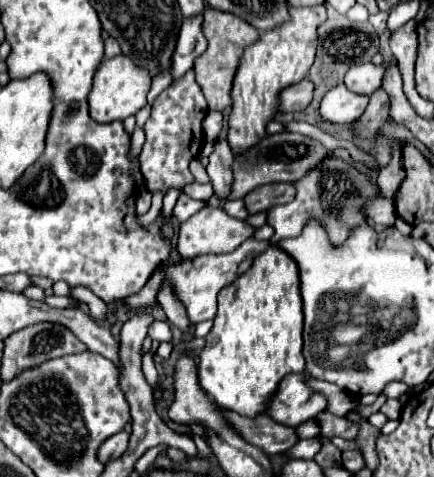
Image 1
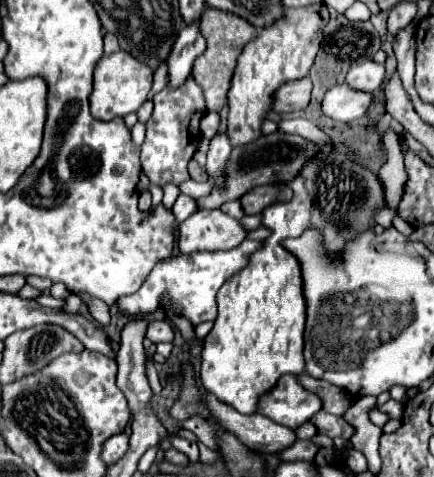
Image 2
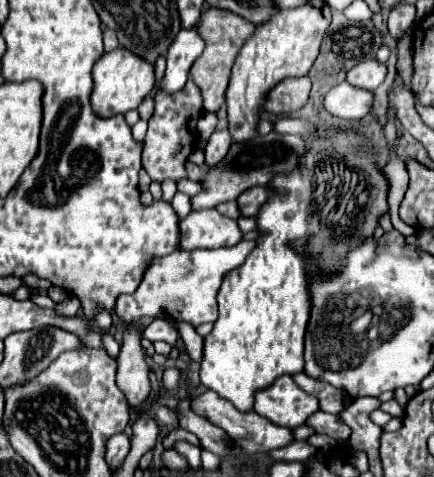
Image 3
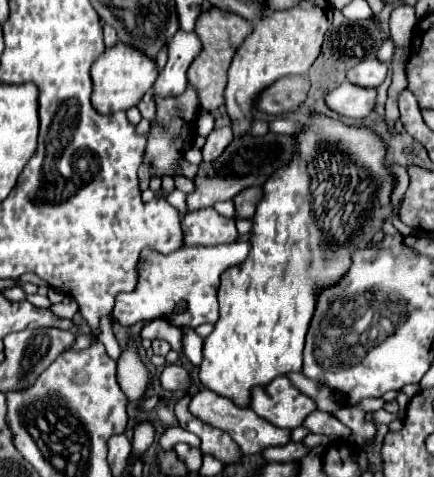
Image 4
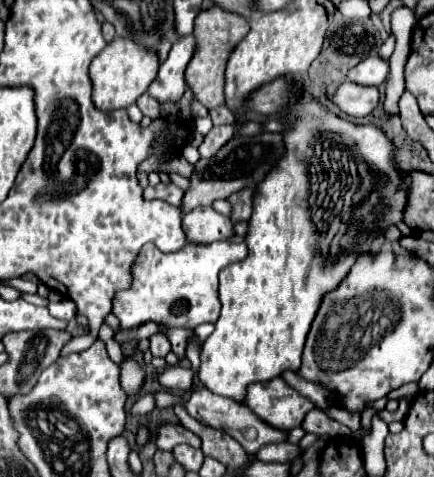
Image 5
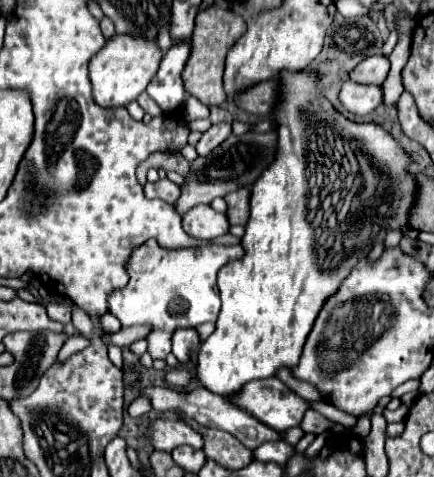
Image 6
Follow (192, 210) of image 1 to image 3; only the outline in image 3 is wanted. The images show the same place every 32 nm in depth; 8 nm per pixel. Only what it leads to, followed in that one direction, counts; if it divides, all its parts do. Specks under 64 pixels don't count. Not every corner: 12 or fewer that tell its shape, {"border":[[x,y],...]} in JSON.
{"border":[[176,192],[170,204],[180,218],[190,212],[190,196]]}

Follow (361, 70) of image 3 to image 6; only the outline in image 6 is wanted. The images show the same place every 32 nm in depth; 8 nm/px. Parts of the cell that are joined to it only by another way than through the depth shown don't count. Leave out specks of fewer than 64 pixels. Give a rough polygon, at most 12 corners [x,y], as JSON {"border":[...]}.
{"border":[[384,54],[368,56],[350,74],[360,84],[382,84],[390,70]]}

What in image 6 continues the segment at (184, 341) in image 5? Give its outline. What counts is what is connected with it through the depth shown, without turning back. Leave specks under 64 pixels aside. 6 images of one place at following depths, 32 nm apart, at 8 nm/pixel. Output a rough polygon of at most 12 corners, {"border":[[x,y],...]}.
{"border":[[194,328],[176,330],[172,354],[180,364],[198,352],[200,334]]}

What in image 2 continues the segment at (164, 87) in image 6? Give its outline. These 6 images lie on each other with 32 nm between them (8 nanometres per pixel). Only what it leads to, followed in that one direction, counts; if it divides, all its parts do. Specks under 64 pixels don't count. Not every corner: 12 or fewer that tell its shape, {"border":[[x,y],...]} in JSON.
{"border":[[198,24],[184,26],[168,54],[168,88],[180,88],[204,52]]}

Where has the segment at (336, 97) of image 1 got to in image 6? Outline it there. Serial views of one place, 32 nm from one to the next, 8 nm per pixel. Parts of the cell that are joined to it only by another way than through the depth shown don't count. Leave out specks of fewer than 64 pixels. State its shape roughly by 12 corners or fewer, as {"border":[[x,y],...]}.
{"border":[[346,80],[342,104],[362,116],[374,112],[382,88]]}

